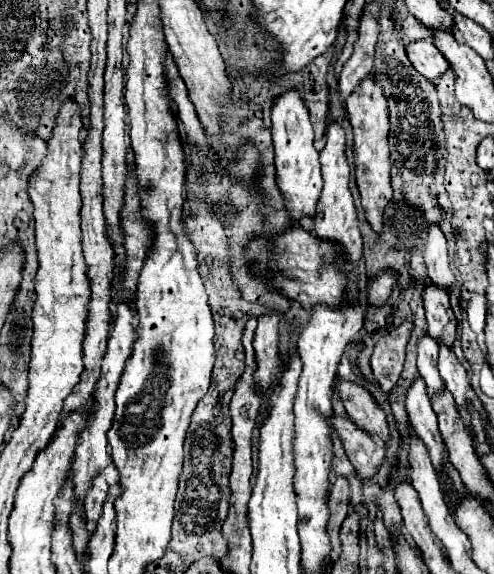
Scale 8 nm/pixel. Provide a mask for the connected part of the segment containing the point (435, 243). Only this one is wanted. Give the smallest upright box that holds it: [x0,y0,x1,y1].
[423,224,453,284]

